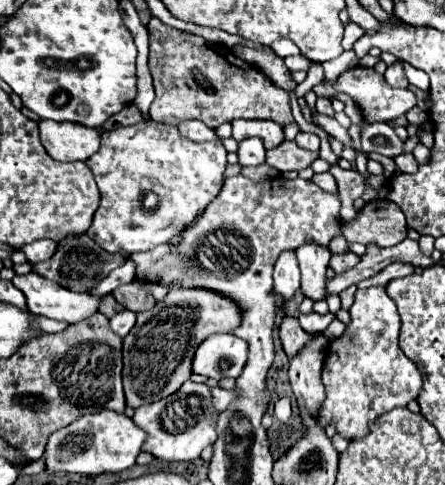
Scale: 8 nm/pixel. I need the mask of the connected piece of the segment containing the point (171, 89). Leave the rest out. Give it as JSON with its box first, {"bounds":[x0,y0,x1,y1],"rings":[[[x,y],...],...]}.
{"bounds":[147,17,293,129],"rings":[[[151,17],[147,31],[149,69],[157,93],[149,111],[153,121],[177,125],[187,119],[197,119],[211,129],[233,119],[275,119],[283,127],[293,121],[289,95],[275,87],[255,65],[235,57],[227,47],[209,43],[193,33],[165,27],[157,17]]]}

